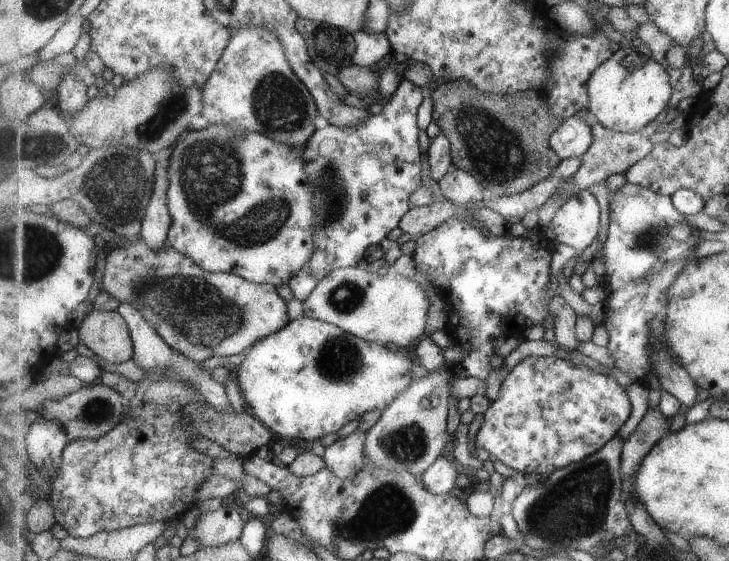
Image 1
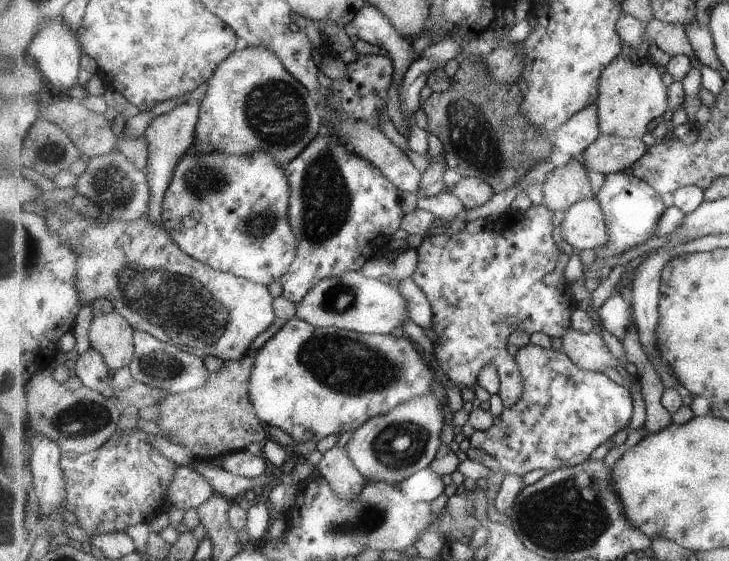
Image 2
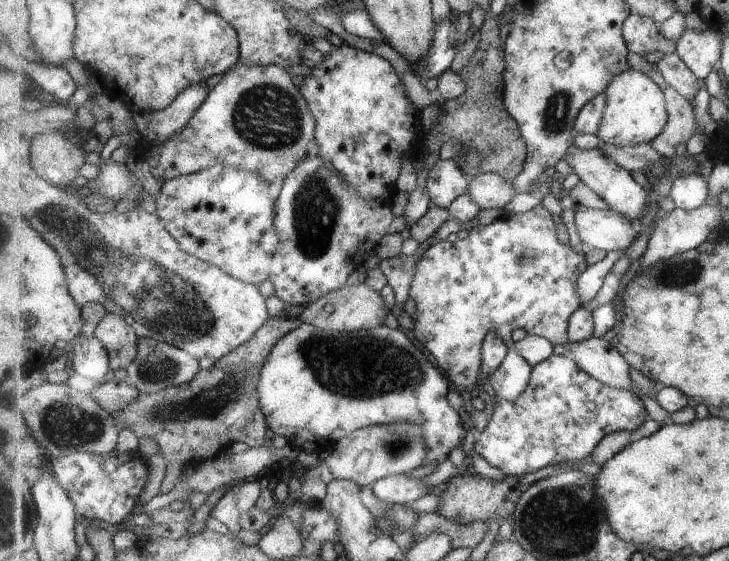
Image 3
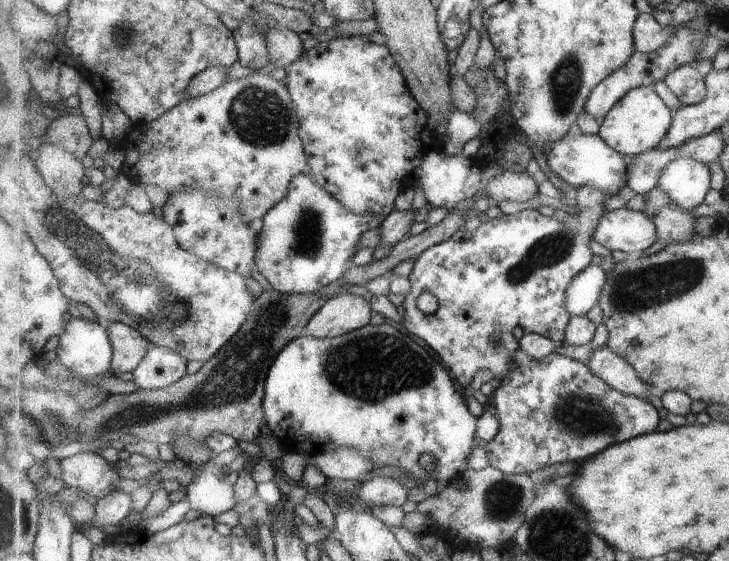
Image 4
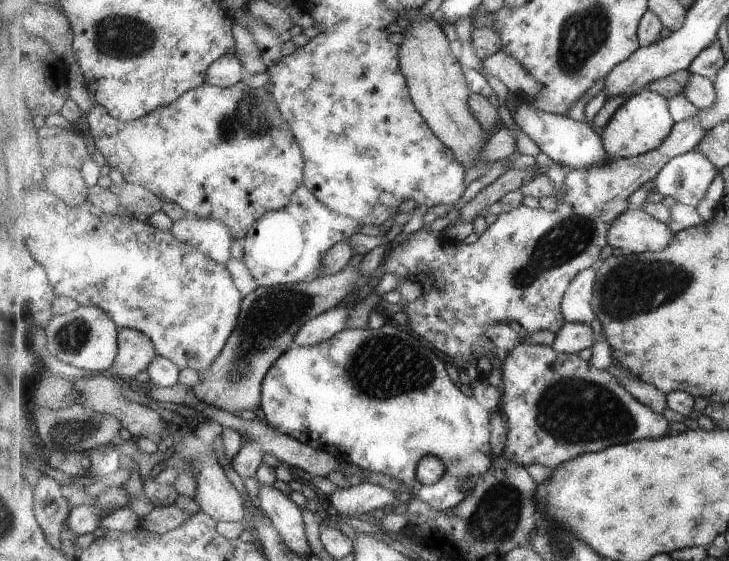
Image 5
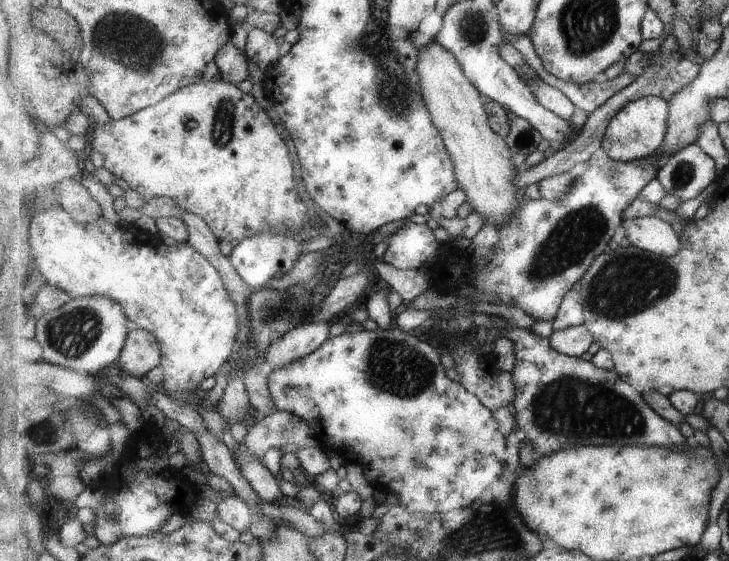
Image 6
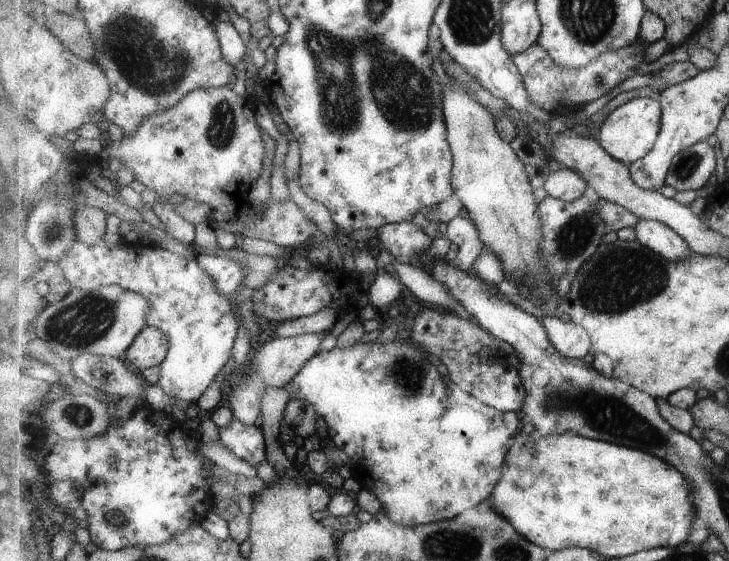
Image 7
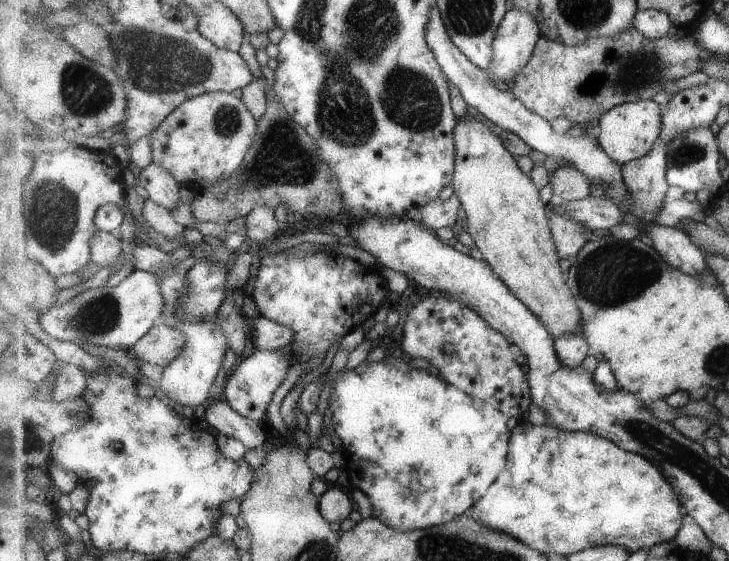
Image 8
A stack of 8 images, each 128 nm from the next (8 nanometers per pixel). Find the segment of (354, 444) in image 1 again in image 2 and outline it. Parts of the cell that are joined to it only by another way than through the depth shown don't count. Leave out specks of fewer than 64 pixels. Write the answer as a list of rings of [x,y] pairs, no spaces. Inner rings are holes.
[[[346,446],[329,449],[322,455],[317,469],[329,481],[339,498],[353,498],[365,488],[365,476],[357,470],[353,460],[349,460]]]

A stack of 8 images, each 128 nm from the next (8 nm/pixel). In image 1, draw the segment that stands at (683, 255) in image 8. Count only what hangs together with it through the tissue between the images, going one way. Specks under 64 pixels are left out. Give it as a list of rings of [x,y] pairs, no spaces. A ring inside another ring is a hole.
[[[587,190],[573,196],[552,220],[556,240],[579,253],[593,244],[601,228],[601,206]]]

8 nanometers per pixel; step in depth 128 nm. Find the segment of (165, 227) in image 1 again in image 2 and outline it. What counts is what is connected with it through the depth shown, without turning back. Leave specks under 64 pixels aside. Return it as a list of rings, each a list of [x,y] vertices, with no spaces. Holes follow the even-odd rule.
[[[181,103],[179,106],[175,106],[173,110],[157,116],[147,132],[145,132],[145,138],[149,142],[150,155],[147,158],[146,176],[150,182],[150,211],[146,214],[151,218],[151,222],[155,220],[157,224],[163,222],[163,200],[165,200],[165,194],[167,188],[171,184],[175,169],[181,159],[187,154],[187,150],[193,146],[196,136],[196,126],[200,117],[200,105]]]

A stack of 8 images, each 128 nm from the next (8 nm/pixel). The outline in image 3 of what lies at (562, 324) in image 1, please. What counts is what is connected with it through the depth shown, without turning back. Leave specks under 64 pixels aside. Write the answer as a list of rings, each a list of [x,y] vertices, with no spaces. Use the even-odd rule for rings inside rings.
[[[593,335],[583,342],[566,344],[571,356],[587,374],[611,385],[611,388],[630,390],[631,365],[611,341]]]

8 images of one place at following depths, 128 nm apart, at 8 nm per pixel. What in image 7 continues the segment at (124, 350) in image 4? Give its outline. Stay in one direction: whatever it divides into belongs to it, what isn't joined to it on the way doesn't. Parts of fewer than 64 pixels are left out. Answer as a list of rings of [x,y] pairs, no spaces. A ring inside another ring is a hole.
[[[147,326],[124,353],[123,360],[135,372],[160,366],[168,354],[167,336],[157,328]]]

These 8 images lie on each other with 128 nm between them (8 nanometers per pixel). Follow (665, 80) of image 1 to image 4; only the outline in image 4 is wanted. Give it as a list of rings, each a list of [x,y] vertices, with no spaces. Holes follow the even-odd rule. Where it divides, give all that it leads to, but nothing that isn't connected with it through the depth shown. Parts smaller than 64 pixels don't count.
[[[642,86],[631,90],[609,111],[602,121],[598,132],[611,148],[626,158],[643,154],[660,146],[663,139],[669,134],[674,123],[674,112],[667,106],[666,101],[655,92],[653,86]]]

